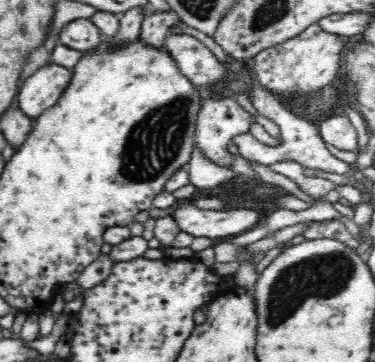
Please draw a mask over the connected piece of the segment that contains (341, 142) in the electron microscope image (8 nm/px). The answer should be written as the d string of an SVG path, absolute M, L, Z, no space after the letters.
M344 114L331 115L318 123L324 142L330 142L338 150L356 150L358 135L354 124Z

